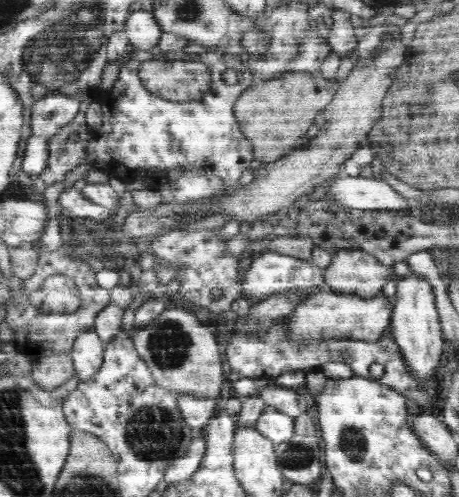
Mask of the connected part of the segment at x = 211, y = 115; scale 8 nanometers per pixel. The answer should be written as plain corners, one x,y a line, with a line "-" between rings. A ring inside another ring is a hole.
131,48
130,52
127,54
126,59
120,63
120,66
122,66
122,69
120,69
118,80
116,80
116,83
114,83
114,87
112,86
111,89
114,89
114,95
112,95
112,99
109,100
108,105
104,105
104,111
103,111
103,120
99,127
95,128
93,131
93,134
89,138
89,144
87,145
87,156
90,158
91,162
91,168
92,169
102,169
102,171
106,171
109,173
110,176
116,177
118,179
123,180
124,182
132,182
132,181
141,181
147,184
147,187
150,190
159,191
162,188
169,187
173,191
174,195
174,201
183,203
183,202
191,202
191,201
200,201
203,198
206,197
216,197
223,195
224,193
234,193
236,189
240,187
238,184
238,181
240,181
240,177
242,177
242,173
248,169
248,167
255,167
254,163
254,150
252,149
252,142
242,134
242,130
240,129
240,125
238,125
238,120
236,120
236,116
234,116
234,104
236,103
236,100
244,91
246,91
246,88
250,87
250,85
253,85
253,74
251,73
251,70
248,66
245,66
244,64
240,63
236,58
229,57
226,58
222,52
218,51
209,51
205,53
200,54
187,54
184,52
184,50
178,50
178,51
171,51
169,56
171,57
178,57
180,59
186,59
188,61
195,60
200,61
204,63
208,70
211,72
211,84
210,89
200,97
200,99
193,99
190,101
178,101
178,103
172,103
172,101
168,101
167,99
162,99
158,95
118,95
116,93
116,89
145,89
145,87
142,85
142,82
140,81
140,76
138,76
138,73
140,73
140,65
143,63
144,58
147,55
142,51
138,49
-
229,68
236,68
239,71
242,71
245,75
245,79
243,81
240,81
238,84
230,85
226,84
224,80
222,79
221,74

